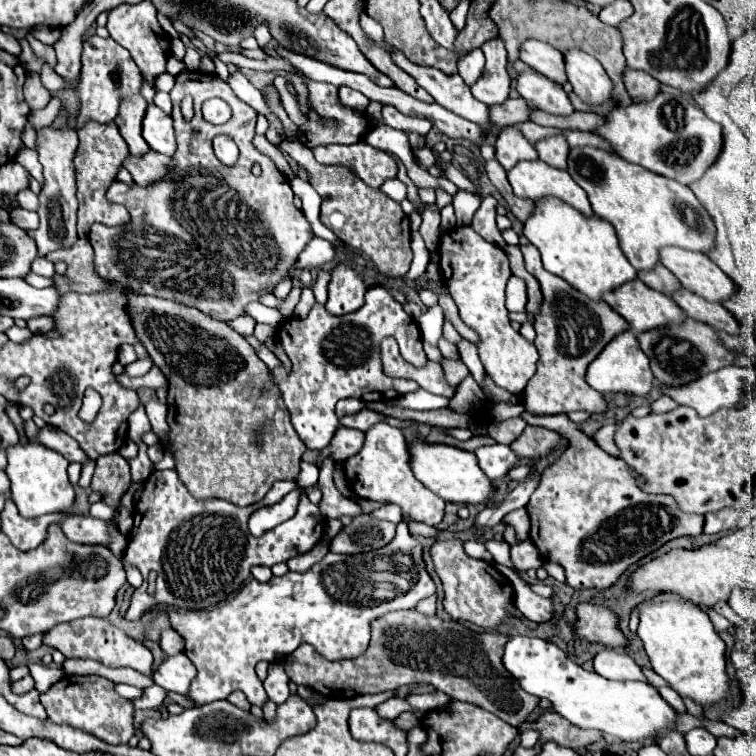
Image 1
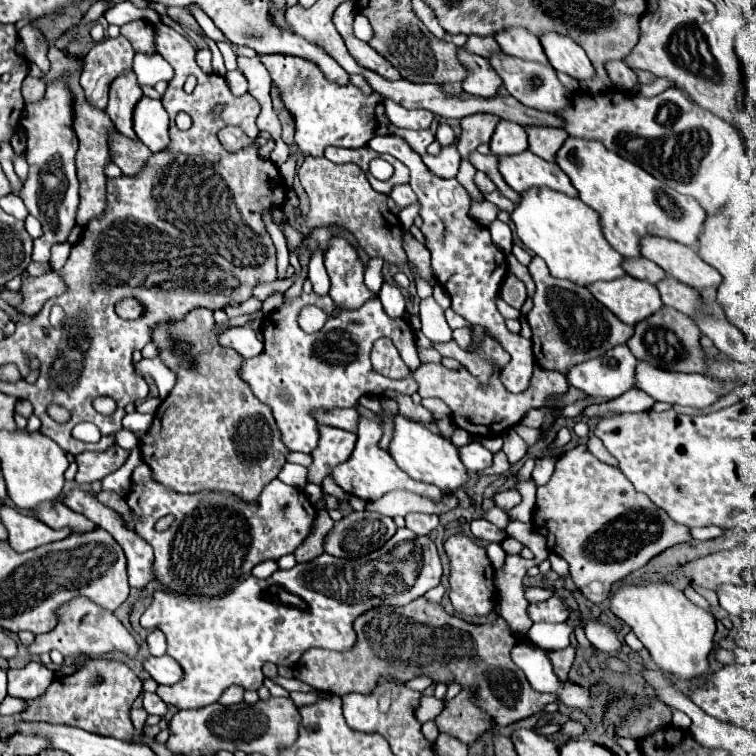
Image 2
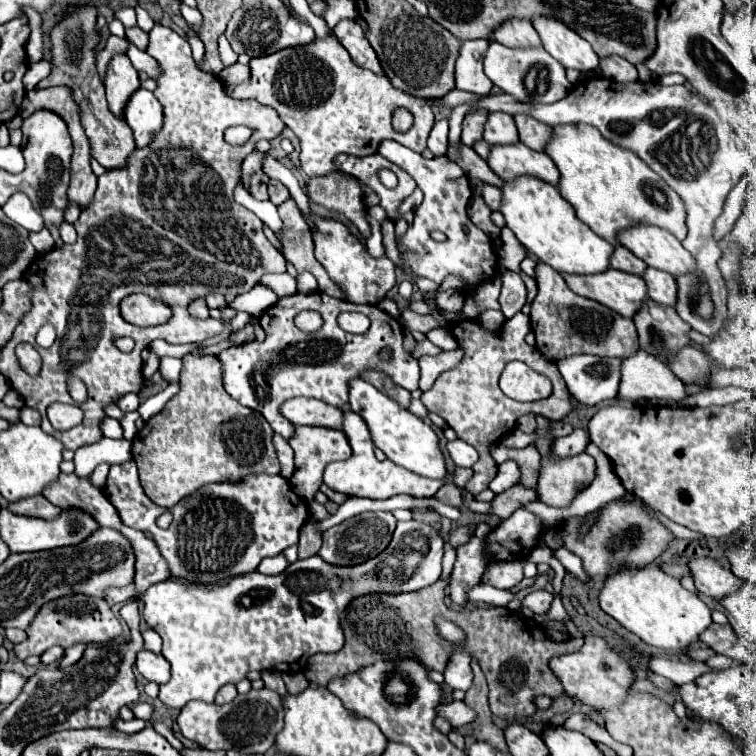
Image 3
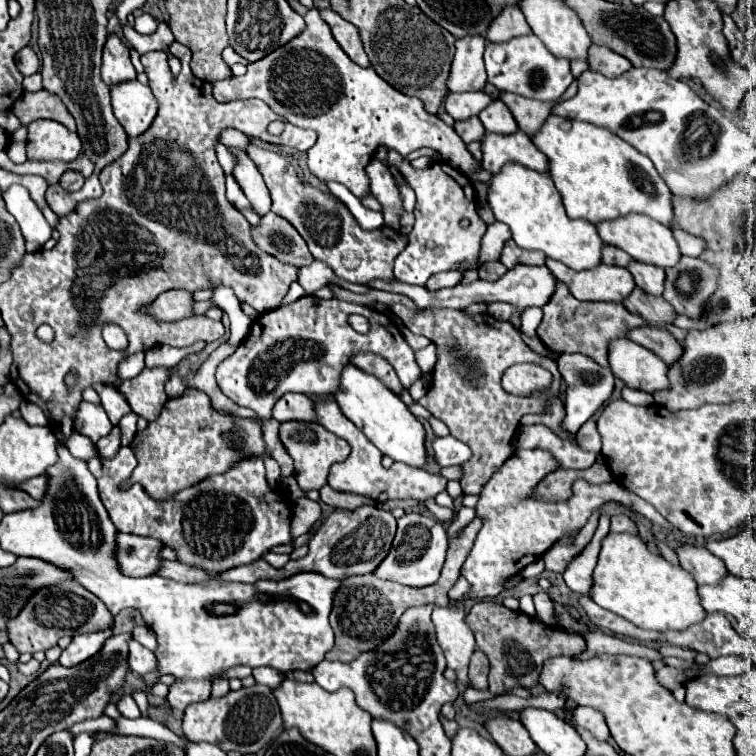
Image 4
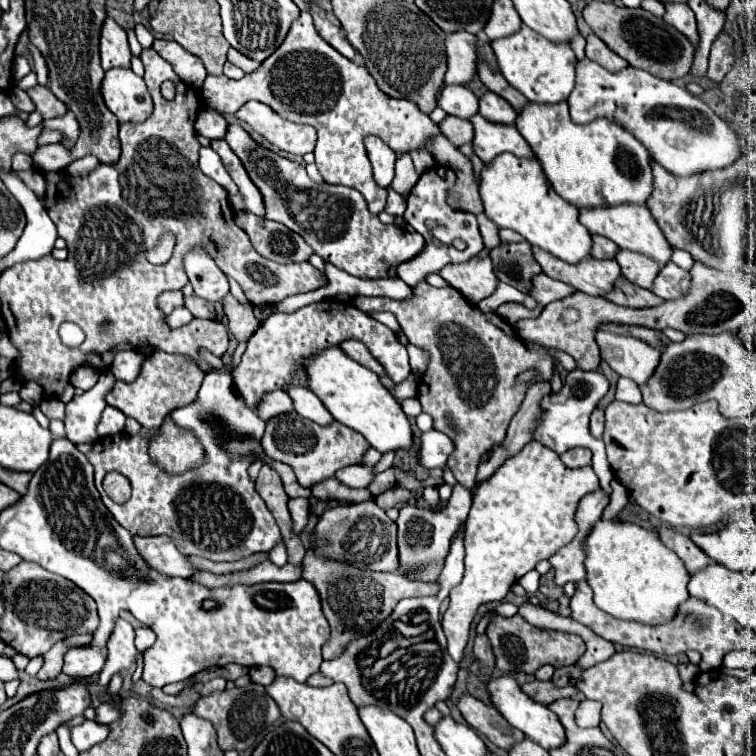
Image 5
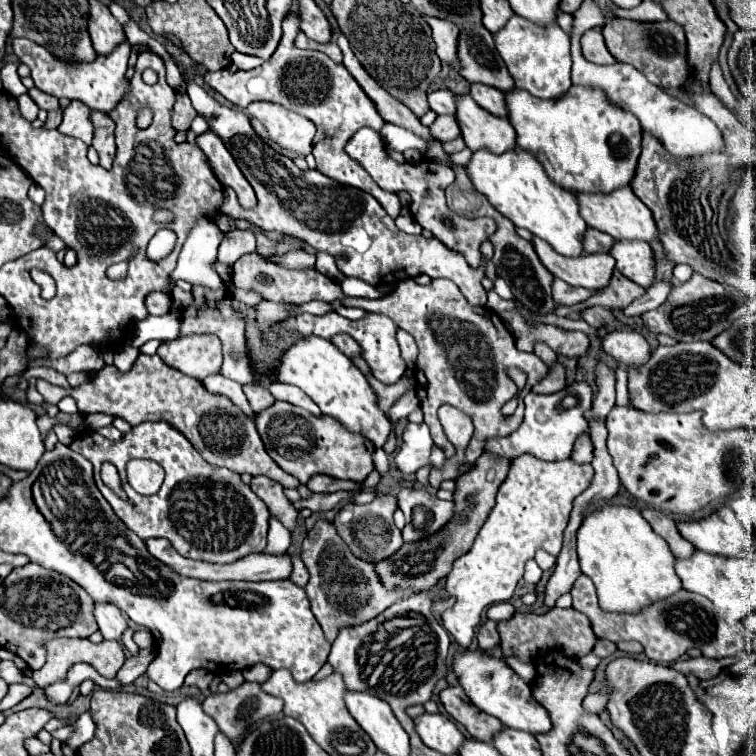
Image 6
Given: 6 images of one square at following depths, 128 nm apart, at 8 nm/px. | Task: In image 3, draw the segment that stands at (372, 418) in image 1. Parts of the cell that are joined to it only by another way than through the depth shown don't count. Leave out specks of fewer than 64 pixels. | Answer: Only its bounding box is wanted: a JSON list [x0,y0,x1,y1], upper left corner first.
[282,398,340,430]

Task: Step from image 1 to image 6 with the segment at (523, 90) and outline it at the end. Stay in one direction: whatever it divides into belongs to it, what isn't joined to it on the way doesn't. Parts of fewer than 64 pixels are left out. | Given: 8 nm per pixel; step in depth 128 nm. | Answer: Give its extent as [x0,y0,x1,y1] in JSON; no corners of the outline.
[494,14,572,98]

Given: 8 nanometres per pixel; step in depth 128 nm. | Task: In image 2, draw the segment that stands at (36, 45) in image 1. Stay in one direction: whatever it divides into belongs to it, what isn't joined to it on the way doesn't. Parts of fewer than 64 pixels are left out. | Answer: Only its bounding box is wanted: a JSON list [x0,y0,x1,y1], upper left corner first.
[44,46,116,226]

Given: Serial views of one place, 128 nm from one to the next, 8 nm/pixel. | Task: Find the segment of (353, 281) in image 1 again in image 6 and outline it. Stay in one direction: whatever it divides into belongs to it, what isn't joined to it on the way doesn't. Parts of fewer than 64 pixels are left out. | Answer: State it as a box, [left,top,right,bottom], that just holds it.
[186,80,488,306]

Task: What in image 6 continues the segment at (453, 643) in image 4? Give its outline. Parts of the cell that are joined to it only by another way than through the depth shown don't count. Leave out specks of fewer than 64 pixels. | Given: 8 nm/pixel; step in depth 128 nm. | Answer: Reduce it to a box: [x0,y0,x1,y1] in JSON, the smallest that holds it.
[442,453,594,648]

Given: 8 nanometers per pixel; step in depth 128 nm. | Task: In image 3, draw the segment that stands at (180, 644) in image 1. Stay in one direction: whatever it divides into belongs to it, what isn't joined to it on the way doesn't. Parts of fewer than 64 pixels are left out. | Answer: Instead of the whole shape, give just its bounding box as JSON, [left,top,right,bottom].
[142,628,162,654]

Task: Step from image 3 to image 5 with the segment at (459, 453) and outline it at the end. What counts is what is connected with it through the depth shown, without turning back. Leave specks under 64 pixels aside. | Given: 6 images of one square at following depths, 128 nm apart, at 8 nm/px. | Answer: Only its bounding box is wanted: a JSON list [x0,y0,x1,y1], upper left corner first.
[420,430,454,468]

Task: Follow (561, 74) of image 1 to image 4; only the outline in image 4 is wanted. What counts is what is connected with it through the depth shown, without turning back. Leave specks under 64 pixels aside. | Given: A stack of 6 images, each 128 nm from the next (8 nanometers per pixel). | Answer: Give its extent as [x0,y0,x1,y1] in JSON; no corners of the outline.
[486,6,532,42]

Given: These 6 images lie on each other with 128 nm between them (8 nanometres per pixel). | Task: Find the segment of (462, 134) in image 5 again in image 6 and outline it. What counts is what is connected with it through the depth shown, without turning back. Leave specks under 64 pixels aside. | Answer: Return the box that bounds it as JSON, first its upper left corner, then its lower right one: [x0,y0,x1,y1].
[430,116,460,142]

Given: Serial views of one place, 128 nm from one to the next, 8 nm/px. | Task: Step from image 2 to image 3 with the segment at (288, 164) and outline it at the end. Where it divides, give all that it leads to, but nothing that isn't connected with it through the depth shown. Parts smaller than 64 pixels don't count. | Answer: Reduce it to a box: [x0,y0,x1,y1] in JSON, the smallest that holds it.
[226,36,434,176]

